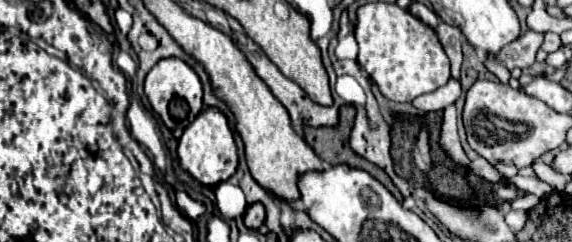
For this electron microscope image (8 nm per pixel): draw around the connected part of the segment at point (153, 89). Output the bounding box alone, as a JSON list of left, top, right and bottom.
[144,58,202,114]

